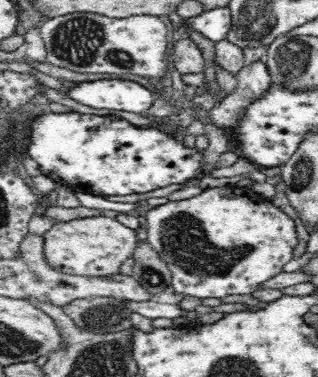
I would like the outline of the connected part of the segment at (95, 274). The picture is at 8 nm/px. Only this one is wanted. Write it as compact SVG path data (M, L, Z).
M104 215L53 223L42 237L43 261L51 269L85 278L105 278L119 274L121 265L133 256L136 242L139 241L134 229Z

